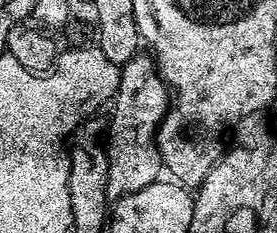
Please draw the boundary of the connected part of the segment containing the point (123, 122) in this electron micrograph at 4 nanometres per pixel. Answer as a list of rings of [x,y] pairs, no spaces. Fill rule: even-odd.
[[[139,54],[121,65],[118,93],[114,96],[112,107],[114,113],[110,116],[110,128],[108,124],[104,136],[108,158],[106,194],[111,201],[116,201],[144,186],[155,184],[164,172],[156,137],[158,125],[166,116],[168,89],[166,81],[158,73],[153,55]]]

